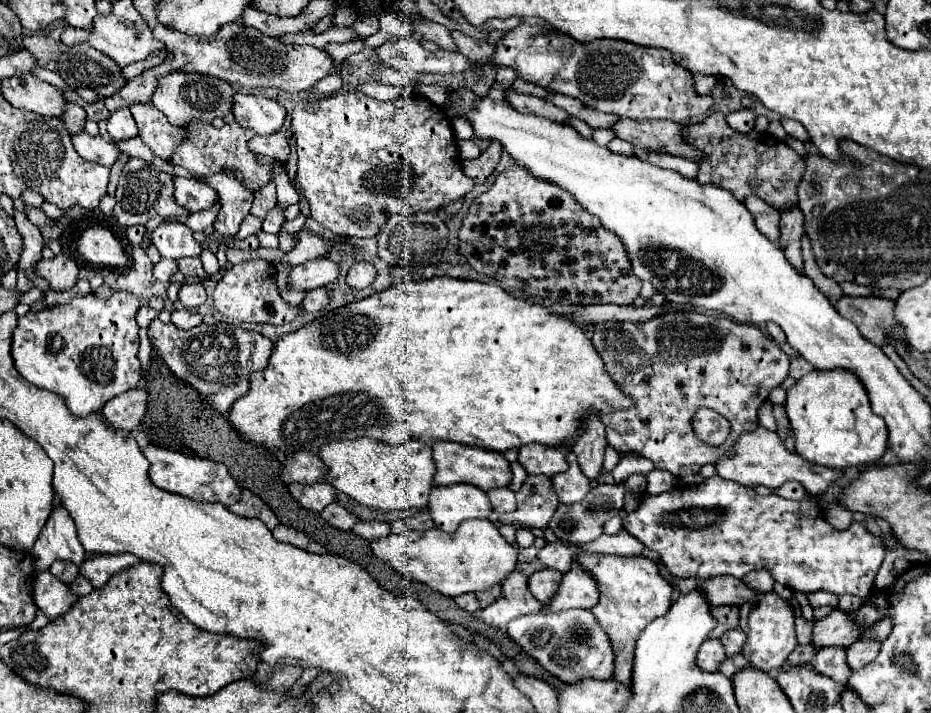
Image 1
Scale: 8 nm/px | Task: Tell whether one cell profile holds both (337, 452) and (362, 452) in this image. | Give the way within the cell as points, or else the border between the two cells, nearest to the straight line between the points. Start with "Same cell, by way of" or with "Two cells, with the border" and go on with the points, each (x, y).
Same cell, by way of (350, 449)

